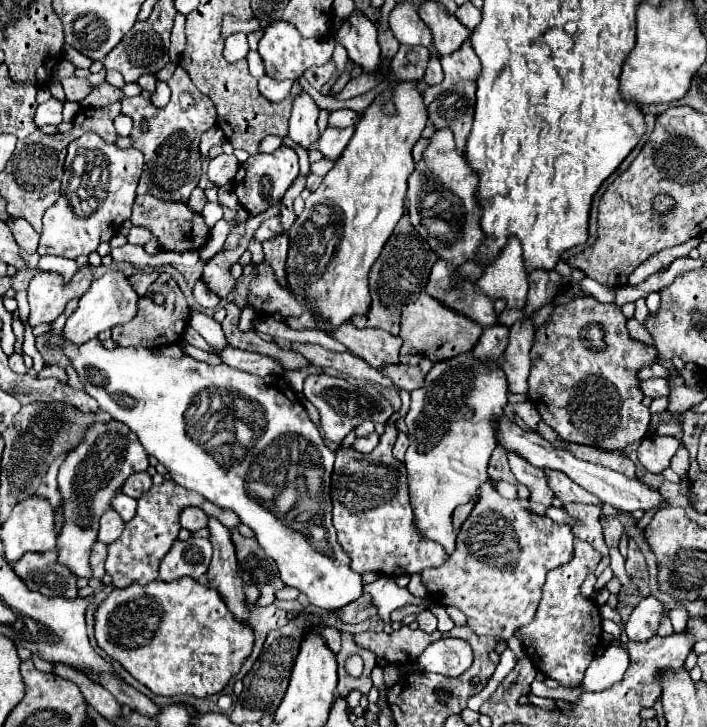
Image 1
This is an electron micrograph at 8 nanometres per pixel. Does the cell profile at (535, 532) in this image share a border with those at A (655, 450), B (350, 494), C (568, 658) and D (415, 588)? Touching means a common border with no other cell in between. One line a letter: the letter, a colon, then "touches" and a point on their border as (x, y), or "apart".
A: apart
B: touches (438, 566)
C: touches (543, 585)
D: touches (424, 586)

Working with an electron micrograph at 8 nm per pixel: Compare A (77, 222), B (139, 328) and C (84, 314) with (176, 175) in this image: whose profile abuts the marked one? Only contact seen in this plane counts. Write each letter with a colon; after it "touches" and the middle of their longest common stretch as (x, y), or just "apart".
A: touches (142, 168)
B: apart
C: apart

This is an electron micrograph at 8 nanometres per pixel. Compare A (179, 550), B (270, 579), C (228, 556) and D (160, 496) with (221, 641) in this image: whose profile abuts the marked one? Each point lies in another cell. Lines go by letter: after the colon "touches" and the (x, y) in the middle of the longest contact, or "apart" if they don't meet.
A: touches (177, 578)
B: apart
C: touches (226, 603)
D: touches (137, 582)

